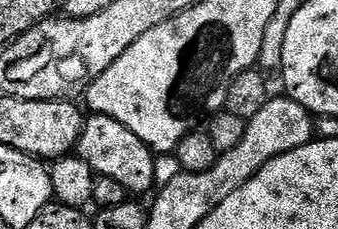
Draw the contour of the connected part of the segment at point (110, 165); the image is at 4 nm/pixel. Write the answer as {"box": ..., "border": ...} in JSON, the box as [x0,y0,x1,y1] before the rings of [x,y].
{"box":[77,113,156,196],"border":[[[92,113],[84,121],[77,157],[85,160],[85,164],[89,164],[89,168],[97,176],[109,176],[109,180],[117,180],[127,189],[128,195],[139,196],[135,194],[147,193],[150,195],[156,189],[155,151],[147,147],[141,136],[133,136],[133,132],[129,132],[129,128],[121,124],[121,120],[113,120],[113,116]]]}

